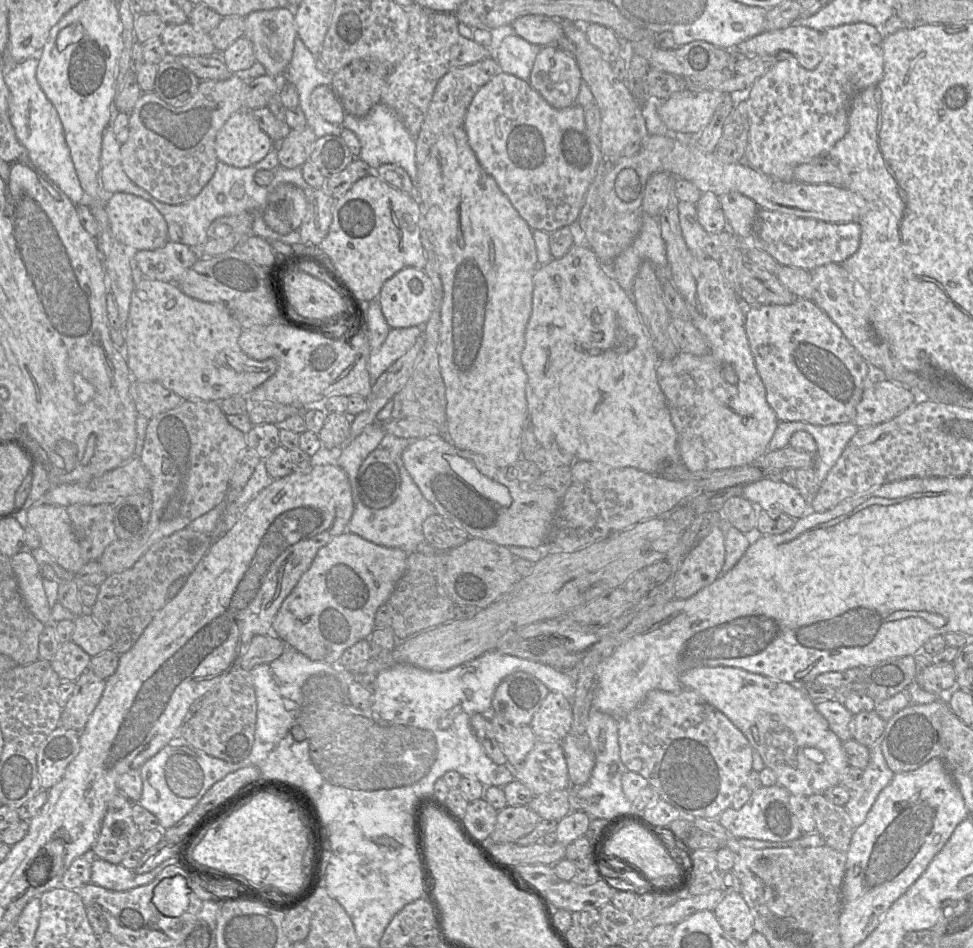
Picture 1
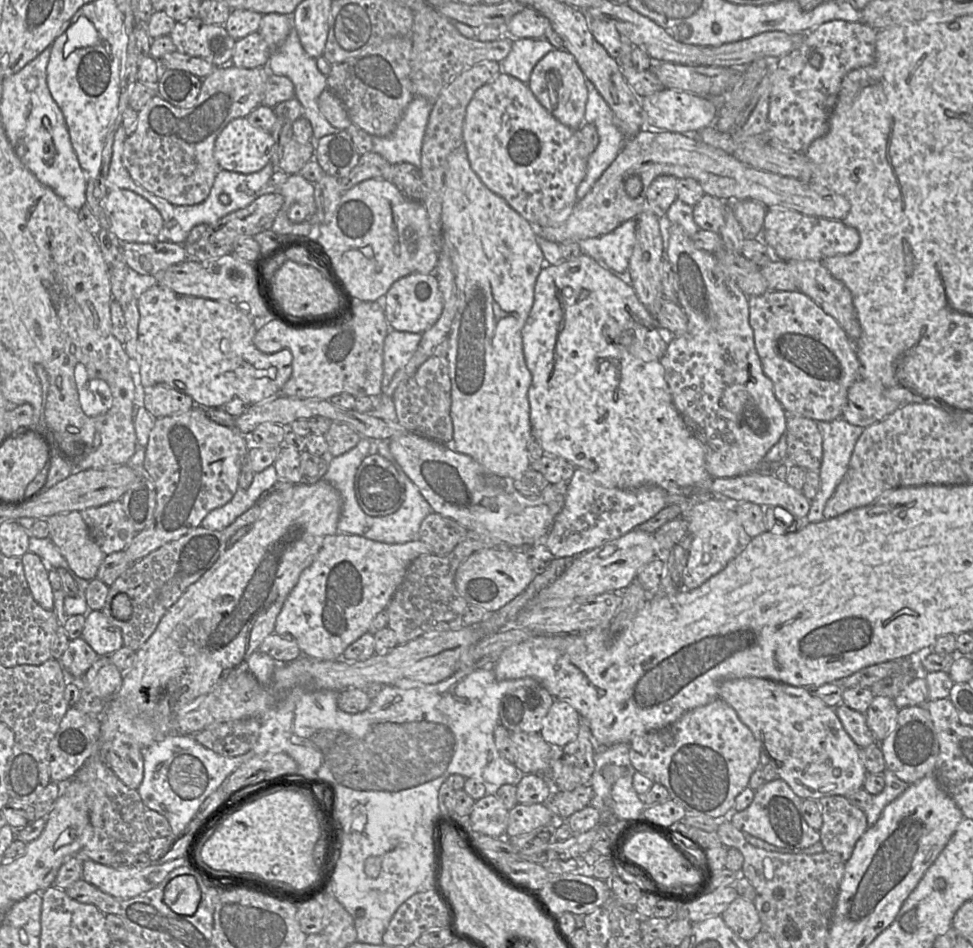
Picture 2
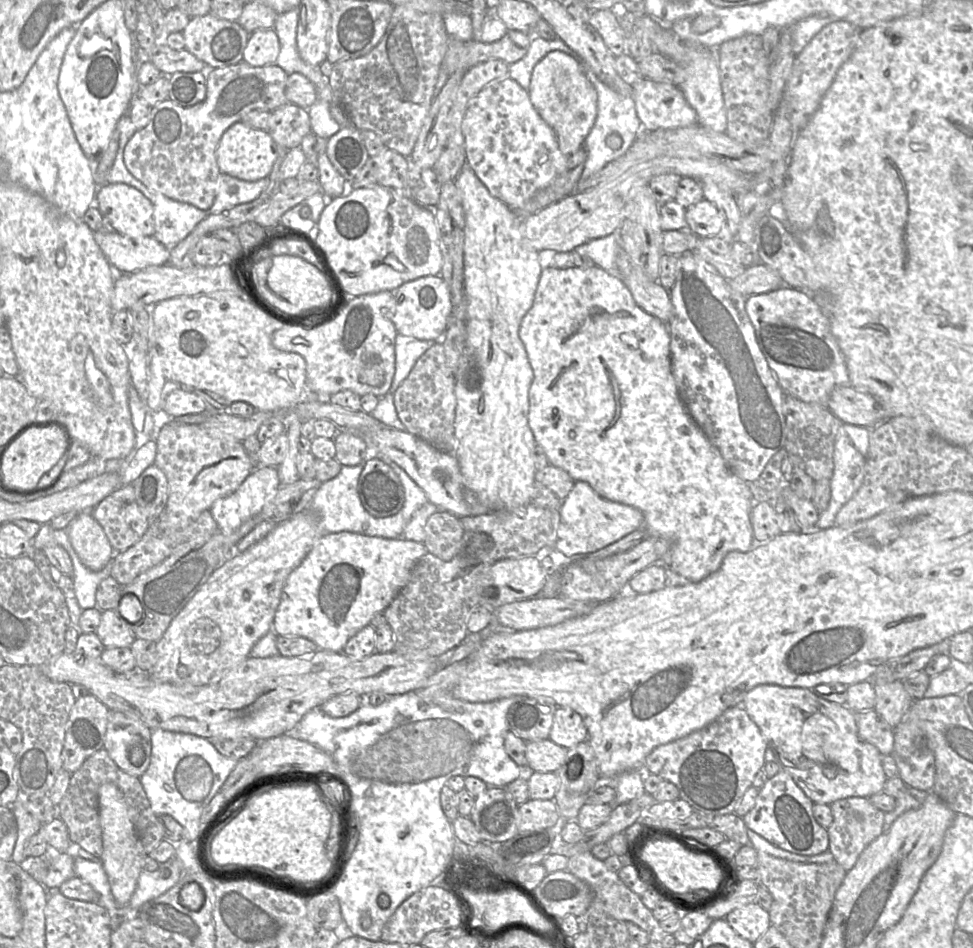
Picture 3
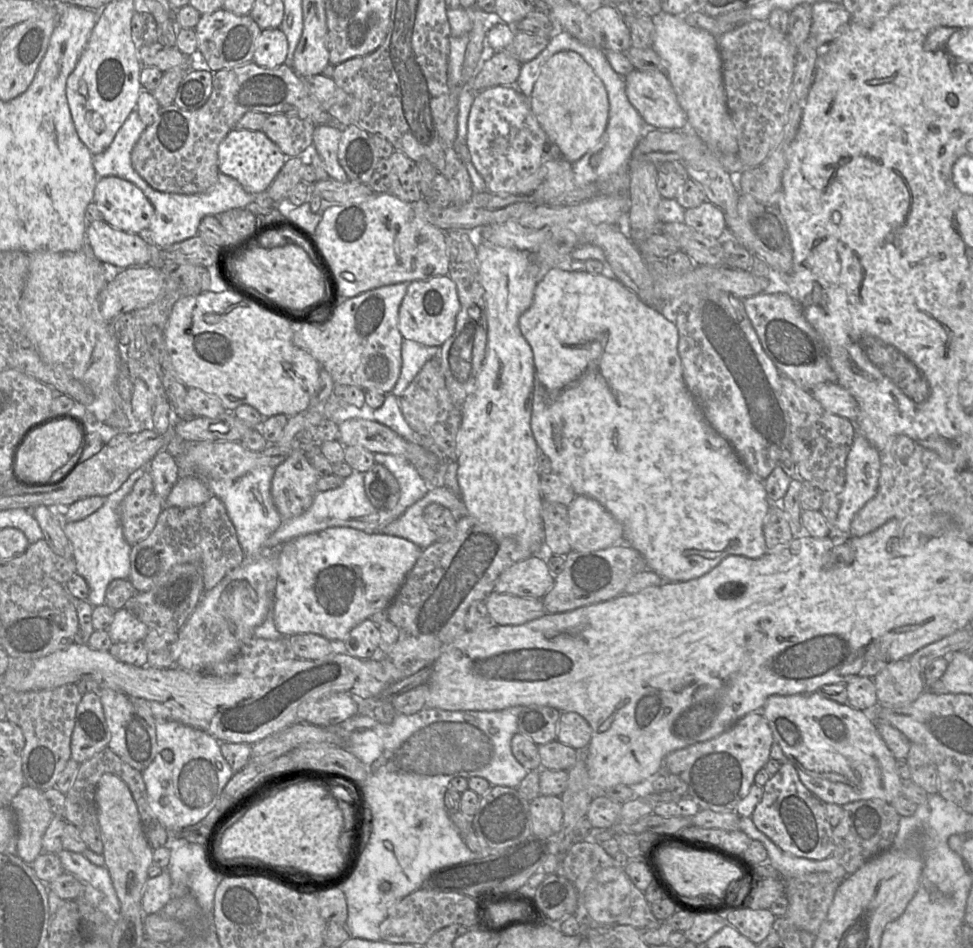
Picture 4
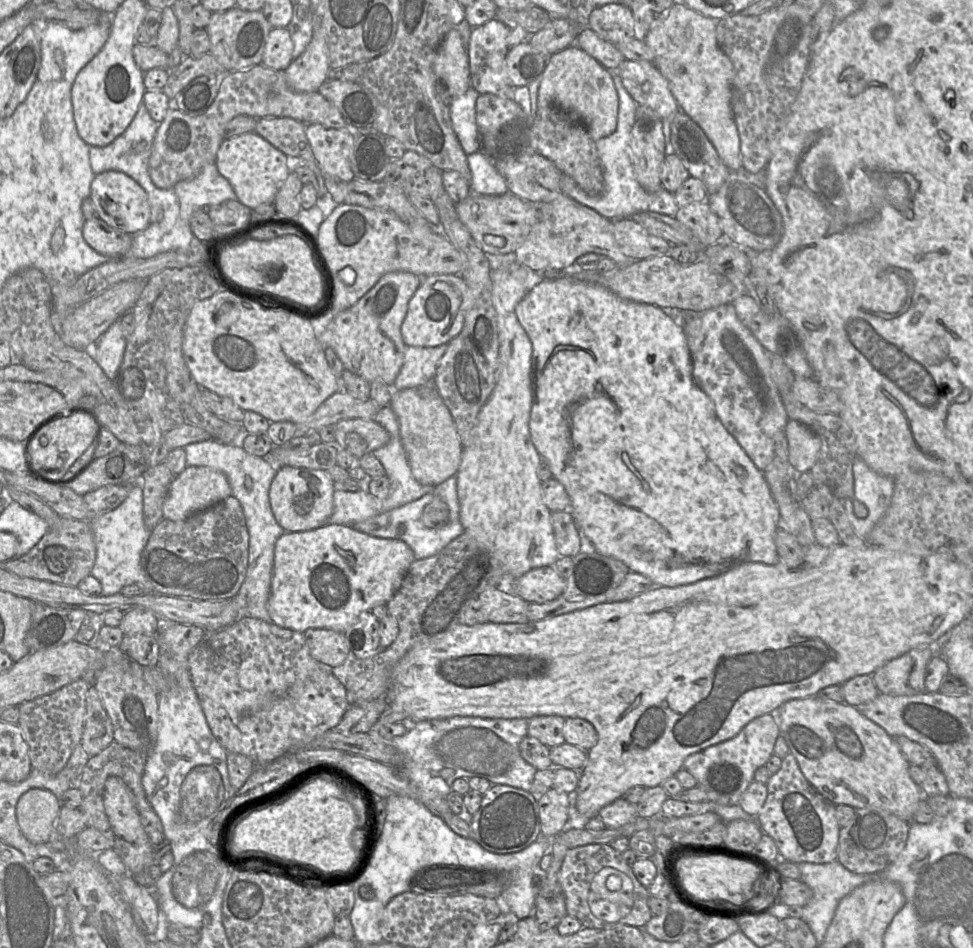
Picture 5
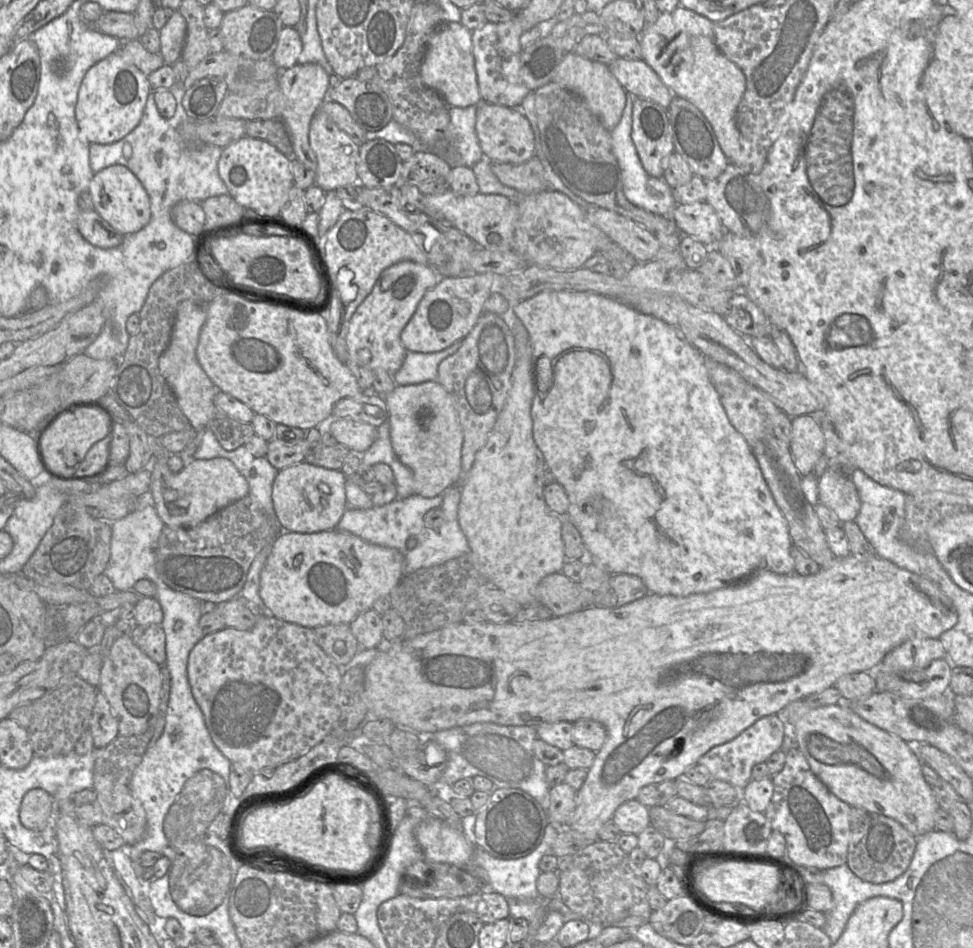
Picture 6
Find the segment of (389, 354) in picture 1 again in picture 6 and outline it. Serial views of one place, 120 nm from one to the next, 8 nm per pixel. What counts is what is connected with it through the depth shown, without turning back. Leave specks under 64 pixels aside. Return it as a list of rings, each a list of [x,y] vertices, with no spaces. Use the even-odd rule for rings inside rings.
[[[457,340],[448,348],[434,353],[418,353],[406,351],[404,362],[393,374],[396,385],[421,384],[437,381],[437,370],[440,362],[458,351],[463,342]]]

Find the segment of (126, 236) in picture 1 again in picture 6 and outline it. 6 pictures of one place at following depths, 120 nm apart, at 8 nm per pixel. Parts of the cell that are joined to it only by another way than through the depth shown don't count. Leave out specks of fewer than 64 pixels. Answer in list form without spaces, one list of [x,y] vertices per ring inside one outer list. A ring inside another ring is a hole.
[[[111,165],[95,173],[88,186],[96,212],[117,232],[127,235],[150,221],[150,199],[138,178],[123,165]]]

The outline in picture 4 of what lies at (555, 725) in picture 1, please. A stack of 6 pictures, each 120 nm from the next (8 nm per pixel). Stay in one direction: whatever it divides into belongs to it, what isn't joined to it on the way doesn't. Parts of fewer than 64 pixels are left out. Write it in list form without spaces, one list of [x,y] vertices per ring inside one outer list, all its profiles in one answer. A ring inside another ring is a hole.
[[[561,712],[557,741],[578,751],[585,751],[591,740],[592,729],[580,714]]]

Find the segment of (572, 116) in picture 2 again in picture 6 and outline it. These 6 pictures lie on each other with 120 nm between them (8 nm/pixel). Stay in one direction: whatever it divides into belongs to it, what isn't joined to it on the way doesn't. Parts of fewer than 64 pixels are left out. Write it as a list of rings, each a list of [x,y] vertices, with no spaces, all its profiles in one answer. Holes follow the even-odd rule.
[[[574,51],[566,52],[552,81],[581,96],[607,130],[612,131],[619,123],[626,105],[626,90],[607,65],[586,59]]]

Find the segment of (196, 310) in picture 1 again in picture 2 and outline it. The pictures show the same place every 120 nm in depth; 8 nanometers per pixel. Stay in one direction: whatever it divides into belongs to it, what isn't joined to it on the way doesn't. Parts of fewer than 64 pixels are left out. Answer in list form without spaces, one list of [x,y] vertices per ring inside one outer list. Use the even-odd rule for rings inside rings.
[[[157,283],[141,293],[137,305],[140,315],[137,351],[139,375],[143,388],[155,385],[168,386],[190,396],[195,405],[203,408],[222,408],[235,398],[248,404],[256,404],[281,395],[282,387],[292,374],[292,353],[288,349],[273,354],[259,351],[253,343],[259,322],[235,305],[179,295]]]

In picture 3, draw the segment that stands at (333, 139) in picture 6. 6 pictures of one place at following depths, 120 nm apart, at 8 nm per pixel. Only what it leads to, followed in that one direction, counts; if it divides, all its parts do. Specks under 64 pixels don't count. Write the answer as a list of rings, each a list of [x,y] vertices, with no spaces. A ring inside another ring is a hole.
[[[317,138],[318,142],[318,161],[317,168],[319,172],[318,181],[321,185],[322,193],[327,199],[337,198],[349,190],[347,182],[330,162],[326,149],[327,140]]]

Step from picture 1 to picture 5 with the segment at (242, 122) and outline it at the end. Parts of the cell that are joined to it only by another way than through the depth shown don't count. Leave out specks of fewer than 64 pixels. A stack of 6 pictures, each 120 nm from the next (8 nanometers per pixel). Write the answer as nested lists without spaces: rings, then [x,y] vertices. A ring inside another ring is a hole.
[[[248,132],[224,139],[216,155],[219,173],[233,187],[237,200],[251,210],[273,204],[274,198],[292,171],[291,160],[256,132]]]

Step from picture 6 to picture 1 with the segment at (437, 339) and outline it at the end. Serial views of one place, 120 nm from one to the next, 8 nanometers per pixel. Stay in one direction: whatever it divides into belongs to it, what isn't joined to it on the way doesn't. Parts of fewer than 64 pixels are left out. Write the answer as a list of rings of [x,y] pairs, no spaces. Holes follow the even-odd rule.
[[[406,267],[383,284],[378,300],[390,329],[424,326],[434,310],[432,281],[424,270]]]

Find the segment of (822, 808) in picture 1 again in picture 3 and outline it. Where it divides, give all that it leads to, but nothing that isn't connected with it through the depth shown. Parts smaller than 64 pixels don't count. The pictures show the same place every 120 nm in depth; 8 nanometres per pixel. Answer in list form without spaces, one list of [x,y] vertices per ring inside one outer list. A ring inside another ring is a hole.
[[[849,797],[830,805],[833,822],[827,828],[829,851],[834,860],[848,872],[856,864],[866,847],[885,831],[885,813],[872,805],[865,797]]]

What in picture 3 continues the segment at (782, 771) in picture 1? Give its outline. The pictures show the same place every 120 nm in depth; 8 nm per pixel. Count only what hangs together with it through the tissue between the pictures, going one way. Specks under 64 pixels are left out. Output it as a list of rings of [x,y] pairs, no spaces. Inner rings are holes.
[[[760,684],[746,694],[742,706],[759,727],[781,770],[791,775],[813,803],[831,805],[837,800],[869,798],[882,792],[887,780],[882,767],[882,754],[872,744],[860,740],[855,712],[845,704],[826,700],[808,688]]]

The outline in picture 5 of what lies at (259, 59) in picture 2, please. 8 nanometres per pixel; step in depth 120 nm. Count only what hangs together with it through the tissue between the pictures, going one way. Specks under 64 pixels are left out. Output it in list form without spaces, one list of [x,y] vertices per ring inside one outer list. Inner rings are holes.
[[[272,28],[261,64],[267,68],[284,71],[293,60],[294,43],[286,28]]]

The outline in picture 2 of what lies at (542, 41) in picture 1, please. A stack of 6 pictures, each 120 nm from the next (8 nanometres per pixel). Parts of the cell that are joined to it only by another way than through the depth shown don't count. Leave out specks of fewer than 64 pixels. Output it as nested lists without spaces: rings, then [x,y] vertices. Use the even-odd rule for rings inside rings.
[[[526,6],[515,14],[506,24],[504,31],[514,39],[544,38],[546,31],[551,30],[550,21],[539,11]]]

